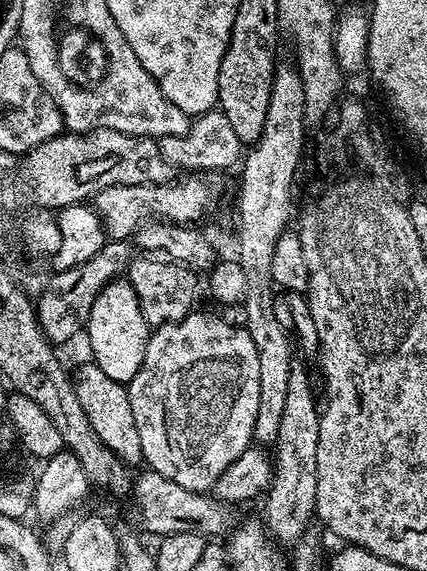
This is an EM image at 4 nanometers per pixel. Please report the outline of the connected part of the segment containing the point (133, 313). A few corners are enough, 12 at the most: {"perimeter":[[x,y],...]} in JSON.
{"perimeter":[[116,278],[93,302],[93,363],[128,385],[149,329],[133,286]]}

